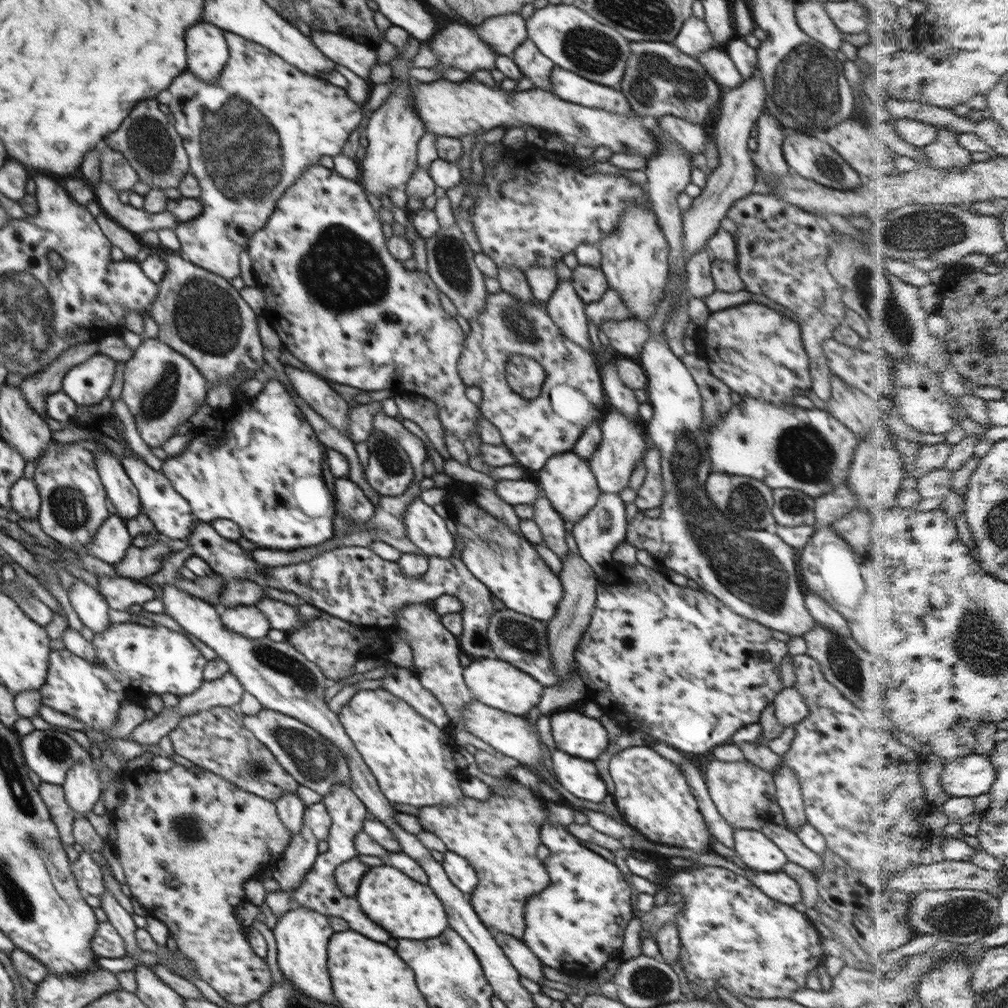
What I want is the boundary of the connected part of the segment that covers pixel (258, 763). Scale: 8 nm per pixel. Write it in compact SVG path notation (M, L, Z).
M218 706L184 716L176 730L168 734L174 752L196 766L220 775L234 786L260 798L274 801L297 790L299 782L276 760L241 721L237 708Z

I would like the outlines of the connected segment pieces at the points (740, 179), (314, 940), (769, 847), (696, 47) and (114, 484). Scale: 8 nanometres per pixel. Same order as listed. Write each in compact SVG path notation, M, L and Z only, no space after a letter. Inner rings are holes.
M760 72L755 73L750 79L730 90L721 98L720 118L715 128L715 143L719 152L720 164L707 176L707 186L702 189L702 194L694 198L690 208L682 212L683 218L683 243L687 262L689 258L706 246L708 239L719 229L720 221L729 211L735 200L747 196L753 189L755 180L755 164L747 145L750 132L755 127L758 118L764 112L766 102L766 86Z
M291 906L274 927L277 962L283 976L306 997L328 1004L338 1004L332 996L332 979L328 970L328 941L334 934L328 916L303 906Z
M733 829L734 848L740 864L750 869L776 872L783 870L786 855L761 830Z
M692 15L687 18L676 35L673 45L684 54L695 58L712 47L712 33L706 21Z
M108 451L96 453L95 467L120 518L125 521L136 519L140 510L139 492L126 474L121 459Z

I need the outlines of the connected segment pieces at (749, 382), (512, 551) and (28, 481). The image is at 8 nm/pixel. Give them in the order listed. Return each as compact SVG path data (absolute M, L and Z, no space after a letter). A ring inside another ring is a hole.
M742 303L741 305L736 305L735 307L729 307L722 309L720 311L711 312L708 317L708 321L704 326L701 326L697 330L697 334L694 339L698 344L698 352L703 356L706 362L709 362L709 369L715 377L718 377L722 382L725 382L731 390L737 392L741 396L750 395L754 398L761 398L766 402L774 403L791 403L791 399L796 394L802 394L802 392L812 386L812 379L809 373L809 356L805 351L803 340L801 337L801 327L796 322L793 322L790 317L782 313L781 311L776 311L768 307L767 305L762 305L761 303Z
M458 482L445 488L448 492L445 504L458 536L464 542L461 562L492 595L504 603L506 609L536 620L549 621L557 613L557 606L564 596L559 576L550 570L528 540L514 534L510 527L477 505L473 499L474 489L470 484Z
M20 477L9 492L12 509L18 512L20 520L36 519L41 509L41 498L33 478Z

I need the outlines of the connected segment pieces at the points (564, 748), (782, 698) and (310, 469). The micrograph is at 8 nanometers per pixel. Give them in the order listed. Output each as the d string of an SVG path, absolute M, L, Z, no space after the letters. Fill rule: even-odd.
M558 710L550 717L550 722L557 749L576 758L595 761L610 745L608 731L599 719Z
M792 686L783 688L773 700L775 715L780 724L794 726L808 716L809 710L801 694Z
M276 379L266 381L260 394L251 397L251 400L242 397L236 398L232 406L216 410L215 417L216 427L214 429L200 428L196 430L196 437L192 438L184 452L174 457L168 457L163 461L161 468L166 478L172 483L174 490L189 502L195 519L204 523L212 523L214 519L218 518L232 520L242 530L242 538L255 544L257 549L293 551L294 549L316 546L330 540L334 535L335 498L332 497L324 477L322 477L322 462L324 462L324 452L327 453L328 447L322 445L322 442L315 435L315 430L306 420L305 414L299 406L290 397L285 385Z

